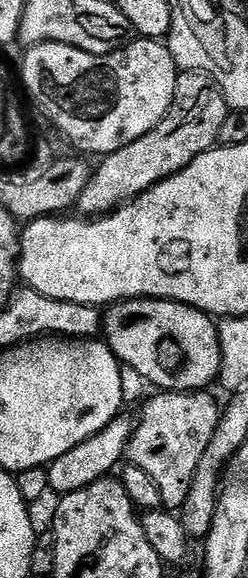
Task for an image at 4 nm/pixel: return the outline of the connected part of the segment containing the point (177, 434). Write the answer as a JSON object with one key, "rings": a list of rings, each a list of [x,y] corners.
{"rings":[[[207,390],[160,391],[139,408],[140,423],[138,419],[133,426],[126,459],[131,466],[147,473],[154,480],[154,485],[158,485],[165,508],[179,509],[186,497],[190,497],[190,485],[194,485],[198,461],[202,461],[202,453],[206,453],[210,437],[214,437],[220,424],[221,404],[216,404],[215,397],[208,394],[212,393]]]}

